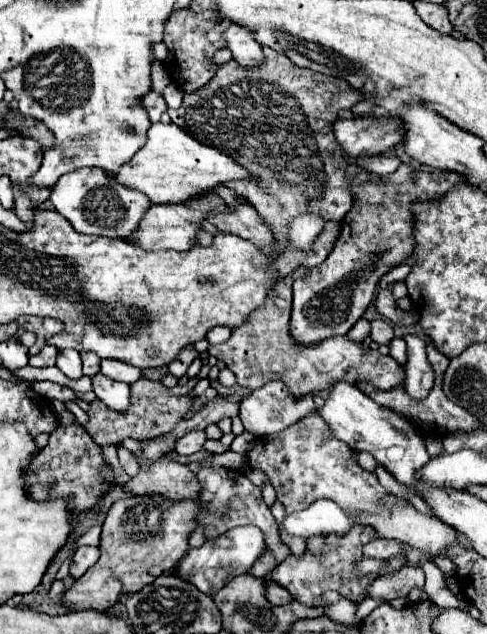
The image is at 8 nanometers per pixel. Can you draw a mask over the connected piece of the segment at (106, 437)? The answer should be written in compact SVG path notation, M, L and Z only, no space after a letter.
M140 377L136 383L132 383L130 389L132 389L130 405L122 413L106 407L100 399L94 399L90 403L90 409L86 411L86 415L88 415L86 431L90 433L90 437L94 439L96 445L100 445L100 447L120 445L126 437L144 441L144 439L154 439L158 435L164 435L164 433L172 431L186 417L186 413L192 409L192 403L194 403L192 393L174 395L160 381L150 381L144 377Z

